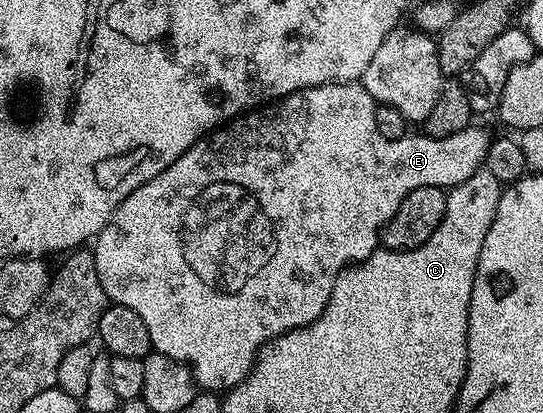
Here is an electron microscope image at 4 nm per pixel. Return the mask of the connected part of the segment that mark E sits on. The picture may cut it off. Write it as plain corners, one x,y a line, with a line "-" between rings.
336,82
300,88
293,94
245,112
202,136
189,150
185,150
185,154
181,154
181,158
177,158
177,162
173,162
149,182
137,186
133,194
129,194
129,198
119,204
111,221
95,237
93,251
97,262
97,278
101,278
101,286
108,301
134,310
149,330
152,349
186,364
195,375
195,383
200,389
216,394
230,392
255,367
263,345
276,340
281,334
304,328
314,322
325,310
340,272
376,252
381,244
383,228
391,221
393,214
397,214
397,206
401,206
403,199
413,194
413,190
420,186
437,186
450,190
484,167
489,136
478,126
449,134
449,138
408,134
399,140
390,140
383,137
381,130
377,130
375,106
375,99
363,89
362,83

